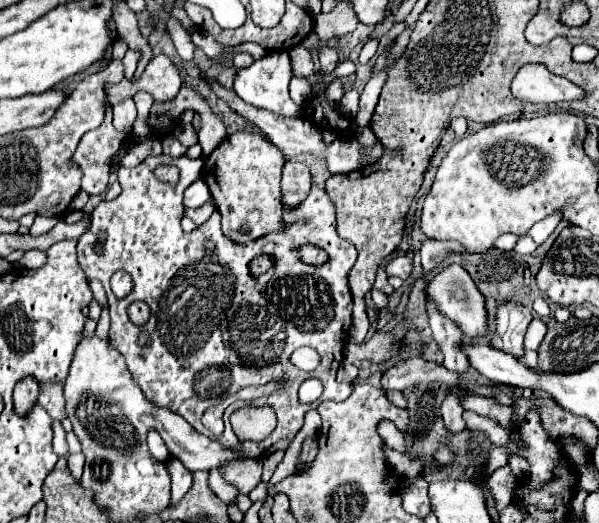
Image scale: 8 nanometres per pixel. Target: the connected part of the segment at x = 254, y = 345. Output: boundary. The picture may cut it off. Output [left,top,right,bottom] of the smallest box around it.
[78,154,356,434]

